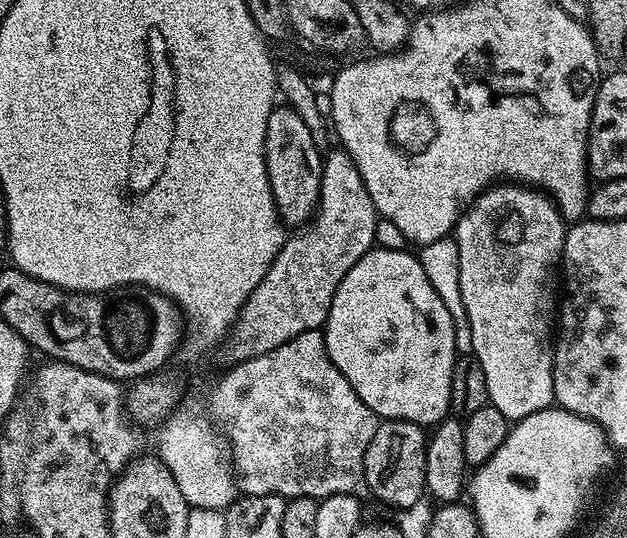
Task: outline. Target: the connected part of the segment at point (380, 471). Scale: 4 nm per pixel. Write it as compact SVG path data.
M384 420L366 446L363 483L393 510L414 505L426 496L426 450L428 436L421 425L405 420Z

